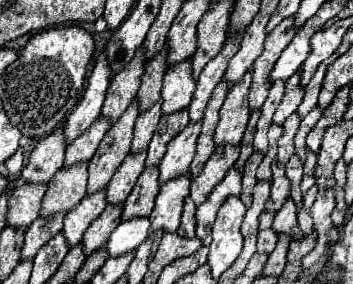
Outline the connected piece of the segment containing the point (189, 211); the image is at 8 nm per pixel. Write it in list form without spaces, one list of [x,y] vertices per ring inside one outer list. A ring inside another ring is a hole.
[[[189,197],[185,199],[185,209],[183,209],[183,215],[181,215],[181,227],[177,229],[177,235],[189,237],[189,239],[195,237],[195,205]]]

